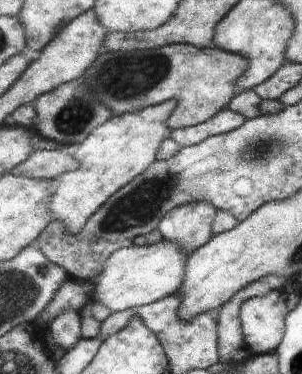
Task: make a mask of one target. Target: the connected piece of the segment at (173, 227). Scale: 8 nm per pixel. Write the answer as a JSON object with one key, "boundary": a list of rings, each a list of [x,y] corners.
{"boundary":[[[191,202],[165,215],[158,230],[163,240],[173,242],[187,257],[214,236],[212,223],[217,209],[209,202]]]}

